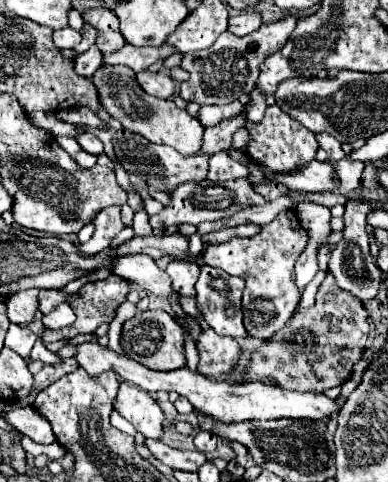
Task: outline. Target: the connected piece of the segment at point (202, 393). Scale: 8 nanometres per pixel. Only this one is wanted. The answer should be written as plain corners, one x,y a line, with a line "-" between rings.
81,343
75,347
75,361
89,371
89,375
99,375
107,369
113,369
123,381
129,381
137,387
141,387
147,393
157,393
157,391
177,391
179,395
187,397
195,409
199,409
205,415
211,415
219,421
225,423
237,423
237,421
251,421
251,419
283,419
283,417
307,417
307,419
321,419
327,421
333,413
339,411
339,405
325,397
323,393
295,393
295,391
285,391
279,387
269,387
263,383
227,383
227,381
217,381
211,377
205,377
201,373
191,371
189,367
173,369
173,371
153,371
143,367
141,363
127,359
109,347
101,347
99,343

